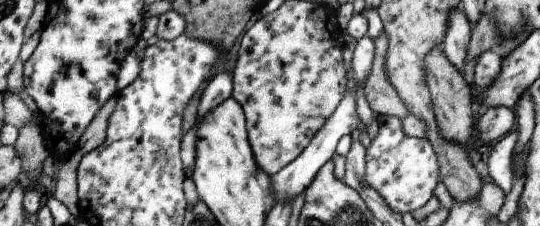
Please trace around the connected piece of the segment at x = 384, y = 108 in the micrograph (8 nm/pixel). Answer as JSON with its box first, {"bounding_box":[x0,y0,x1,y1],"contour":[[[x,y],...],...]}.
{"bounding_box":[363,34,409,120],"contour":[[[380,34],[380,36],[373,39],[373,42],[375,52],[371,72],[363,85],[366,102],[372,113],[378,116],[378,119],[392,116],[401,120],[403,117],[409,115],[409,113],[399,100],[393,87],[387,82],[385,76],[383,68],[387,48],[385,34]]]}

